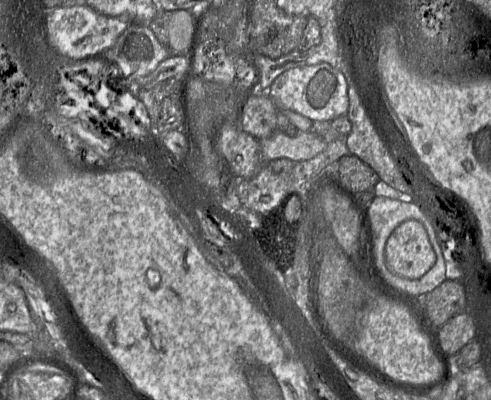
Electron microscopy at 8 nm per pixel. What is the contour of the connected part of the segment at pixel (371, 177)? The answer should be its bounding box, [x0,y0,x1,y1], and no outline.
[338,154,380,194]

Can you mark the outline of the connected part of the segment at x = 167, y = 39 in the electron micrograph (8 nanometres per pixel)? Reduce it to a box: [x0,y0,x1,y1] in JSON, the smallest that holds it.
[148,10,195,55]

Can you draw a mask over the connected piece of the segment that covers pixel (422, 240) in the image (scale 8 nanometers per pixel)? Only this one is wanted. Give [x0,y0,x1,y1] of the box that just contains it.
[385,220,436,280]

